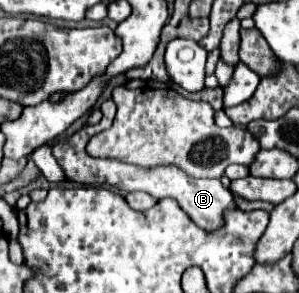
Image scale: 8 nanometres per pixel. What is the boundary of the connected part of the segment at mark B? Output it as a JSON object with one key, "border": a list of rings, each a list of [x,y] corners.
{"border":[[[99,123],[97,125],[87,125],[73,135],[65,137],[57,145],[53,145],[53,155],[59,161],[59,165],[65,169],[65,175],[73,183],[81,185],[103,185],[103,187],[115,187],[119,191],[145,191],[151,193],[155,199],[165,199],[173,197],[179,201],[181,209],[203,229],[215,231],[223,225],[223,211],[225,209],[235,209],[235,201],[229,189],[221,185],[219,179],[195,179],[189,177],[187,173],[181,173],[181,169],[175,169],[175,165],[157,165],[157,167],[139,167],[139,165],[129,165],[125,161],[117,159],[95,159],[87,155],[85,145],[87,141],[99,133]]]}

